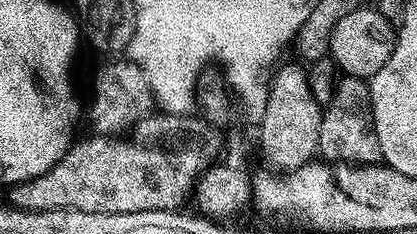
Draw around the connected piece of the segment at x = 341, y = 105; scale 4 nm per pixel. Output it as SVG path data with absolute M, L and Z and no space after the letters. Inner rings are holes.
M342 75L336 81L331 102L324 105L321 113L317 150L322 161L334 164L356 164L360 166L362 164L376 164L381 160L379 138L373 129L373 111L369 105L369 86L366 81L360 80L358 76L347 75Z

